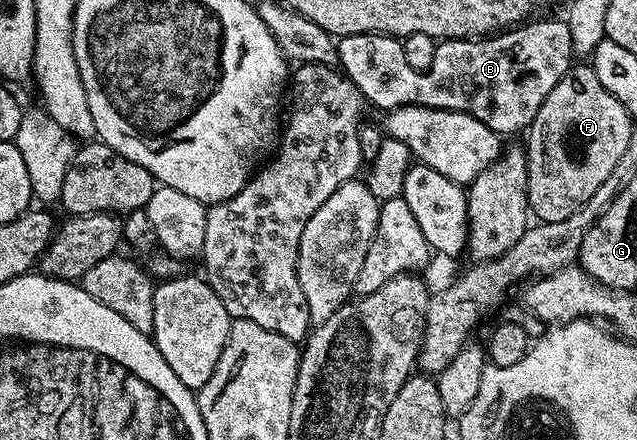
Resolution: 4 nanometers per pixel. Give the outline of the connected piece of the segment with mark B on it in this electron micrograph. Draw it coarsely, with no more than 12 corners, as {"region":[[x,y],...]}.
{"region":[[566,21],[448,38],[428,70],[389,34],[338,39],[382,112],[526,131],[573,65]]}

